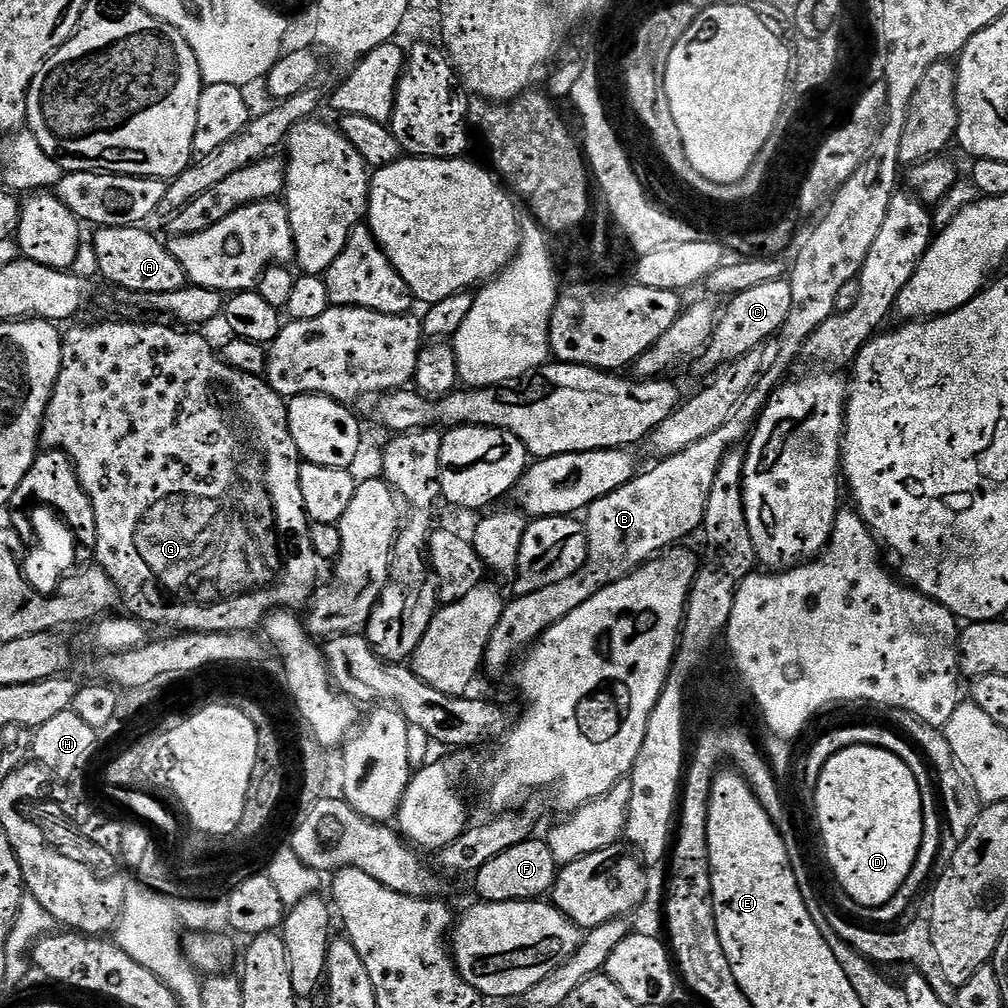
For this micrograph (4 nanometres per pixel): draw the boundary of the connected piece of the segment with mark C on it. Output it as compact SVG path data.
M781 278L762 282L762 286L750 286L750 290L742 290L737 296L727 301L728 309L719 313L716 329L708 347L702 353L702 360L715 366L731 364L740 360L755 348L767 345L768 340L777 335L784 324L786 314L790 314L790 286L788 280Z

